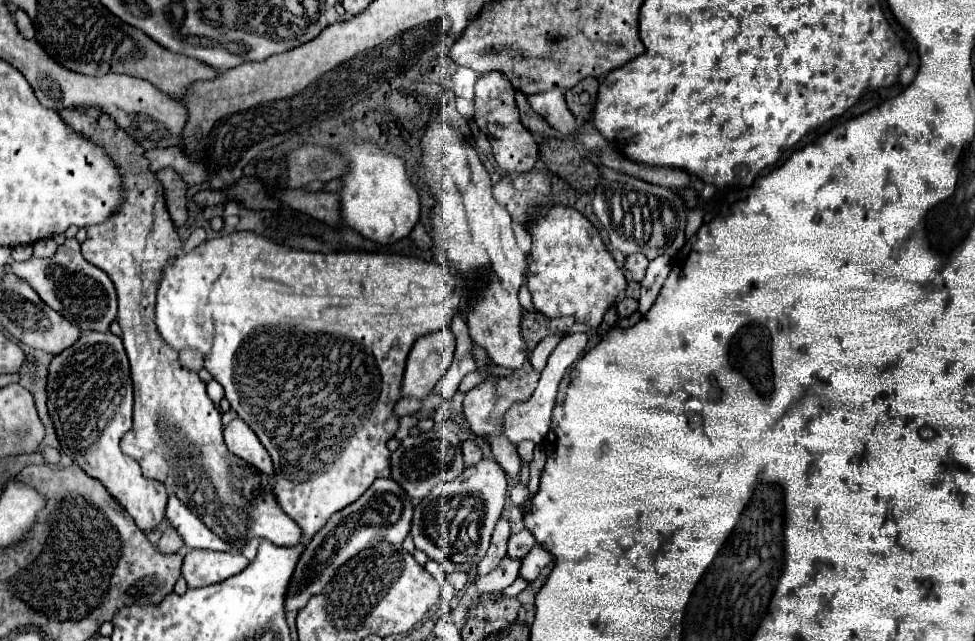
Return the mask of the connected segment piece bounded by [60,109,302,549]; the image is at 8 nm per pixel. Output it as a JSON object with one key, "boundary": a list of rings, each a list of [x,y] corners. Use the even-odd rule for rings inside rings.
{"boundary":[[[64,109],[60,117],[68,127],[72,127],[84,139],[100,145],[108,151],[108,157],[114,161],[120,177],[122,177],[122,203],[118,211],[98,225],[88,225],[88,237],[82,243],[82,257],[92,265],[100,267],[114,283],[118,291],[118,323],[122,327],[122,341],[126,355],[130,359],[130,377],[134,383],[134,425],[132,429],[120,439],[120,449],[136,459],[146,477],[152,477],[166,485],[170,483],[170,491],[198,517],[202,517],[204,525],[216,533],[220,539],[228,541],[232,549],[240,549],[242,541],[250,541],[252,537],[266,539],[278,547],[294,547],[302,541],[302,529],[288,517],[276,497],[270,483],[270,477],[260,473],[250,463],[242,461],[240,457],[232,455],[224,441],[222,441],[222,423],[220,411],[206,395],[206,385],[198,379],[196,373],[180,367],[178,353],[172,351],[158,335],[154,325],[154,299],[156,287],[162,275],[166,261],[182,249],[180,237],[174,229],[170,215],[166,213],[162,187],[156,181],[154,173],[148,171],[148,161],[144,157],[144,149],[130,139],[124,131],[116,127],[116,123],[106,117],[98,109]]]}

